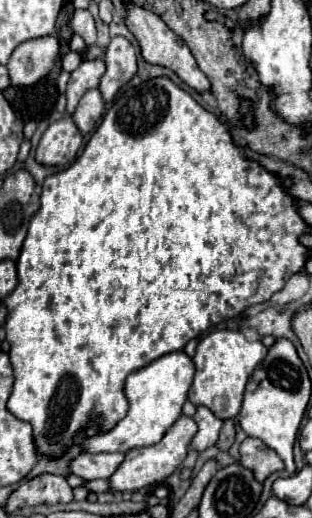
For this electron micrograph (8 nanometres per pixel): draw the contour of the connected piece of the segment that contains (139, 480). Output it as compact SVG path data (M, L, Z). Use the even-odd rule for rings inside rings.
M181 415L179 421L169 429L169 433L159 443L155 443L151 447L131 449L127 453L123 465L109 479L111 491L139 491L139 489L149 487L153 483L163 483L185 461L185 457L187 457L187 453L191 449L191 439L195 437L195 433L197 433L197 423L191 417Z

